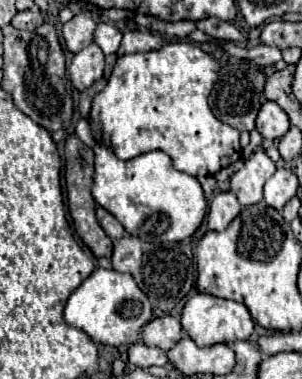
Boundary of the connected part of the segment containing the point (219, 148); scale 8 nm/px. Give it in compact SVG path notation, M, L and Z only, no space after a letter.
M171 41L147 53L131 53L119 57L105 89L93 99L89 125L95 141L99 145L109 147L123 161L159 149L171 157L173 165L179 171L185 171L193 177L215 175L219 169L229 167L231 163L241 159L239 131L215 119L215 115L207 105L207 95L211 93L217 75L219 75L219 61L215 61L197 45L183 41Z

